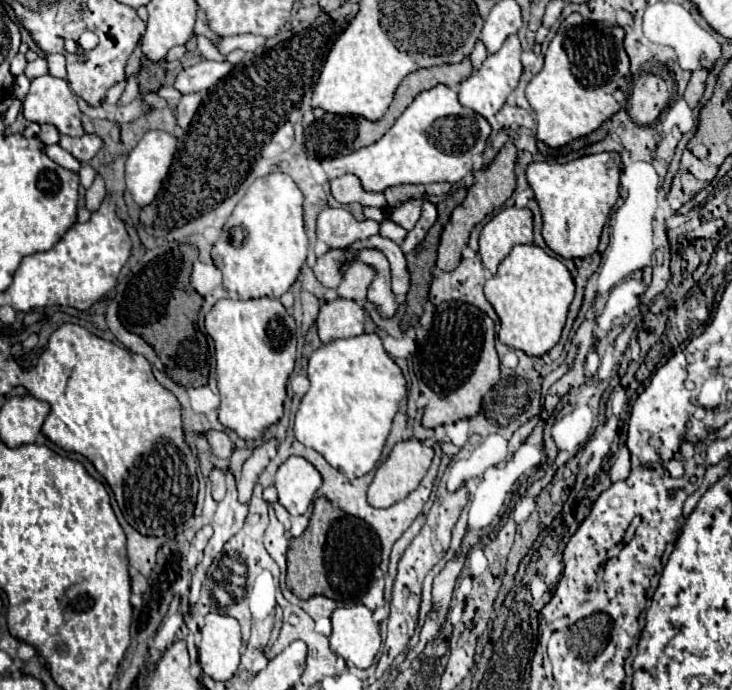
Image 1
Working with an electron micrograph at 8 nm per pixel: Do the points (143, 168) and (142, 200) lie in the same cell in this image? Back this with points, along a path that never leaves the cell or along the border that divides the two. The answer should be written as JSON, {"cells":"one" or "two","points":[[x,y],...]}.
{"cells":"one","points":[[140,195]]}

